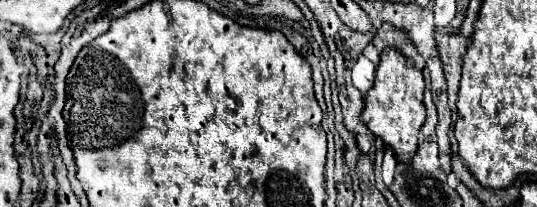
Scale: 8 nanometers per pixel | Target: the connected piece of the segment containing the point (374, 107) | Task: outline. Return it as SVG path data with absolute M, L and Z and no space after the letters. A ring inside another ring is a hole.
M387 48L381 54L381 64L375 72L375 84L365 96L365 108L361 114L361 122L383 140L385 146L393 148L395 158L399 162L409 162L417 152L417 136L425 122L425 106L423 106L423 74L409 66L405 56L395 48Z

